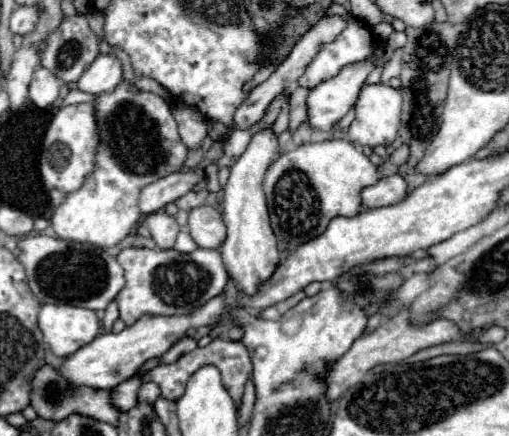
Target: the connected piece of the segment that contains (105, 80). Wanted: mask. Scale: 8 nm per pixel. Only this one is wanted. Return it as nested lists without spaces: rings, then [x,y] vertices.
[[[99,53],[99,57],[91,63],[91,67],[77,81],[77,87],[85,93],[105,93],[115,89],[121,81],[121,61],[115,55]]]

